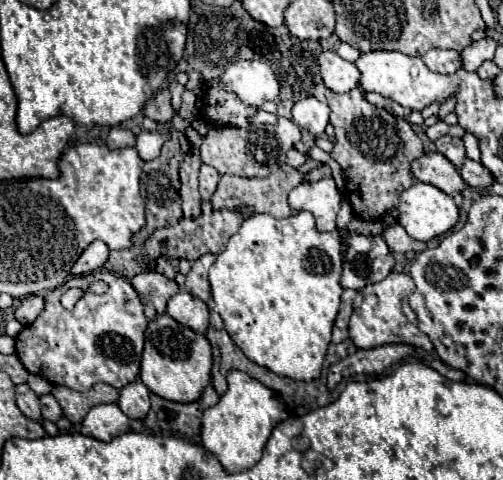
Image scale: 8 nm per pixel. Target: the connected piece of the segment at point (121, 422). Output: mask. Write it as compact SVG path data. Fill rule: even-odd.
M98 404L82 422L82 434L102 442L110 442L114 436L120 436L128 430L130 418L118 408L118 404Z

